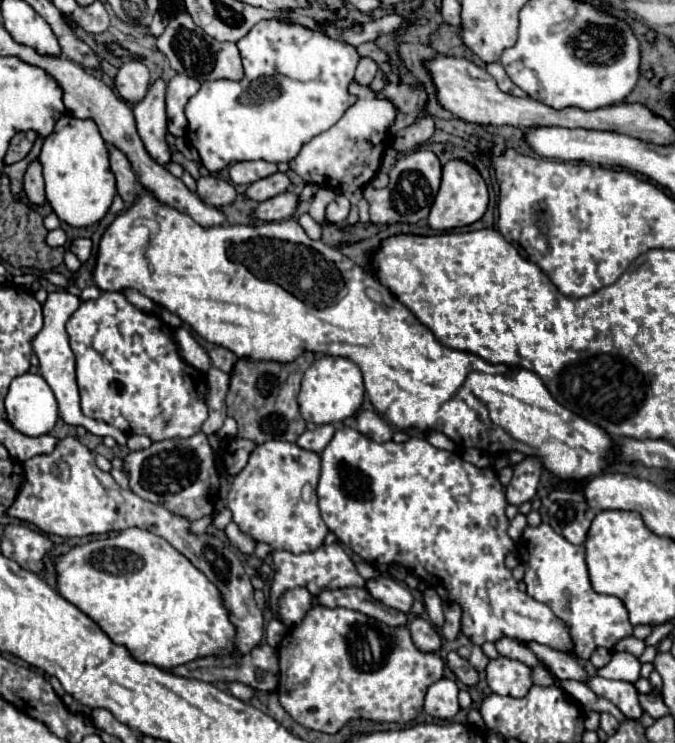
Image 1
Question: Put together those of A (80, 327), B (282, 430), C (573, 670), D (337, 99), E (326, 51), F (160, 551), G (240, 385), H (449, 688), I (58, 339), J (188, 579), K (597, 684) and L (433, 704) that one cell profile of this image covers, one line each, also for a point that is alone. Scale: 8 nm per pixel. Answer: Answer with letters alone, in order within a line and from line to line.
A
B G
C
D E
F J
H L
I
K

